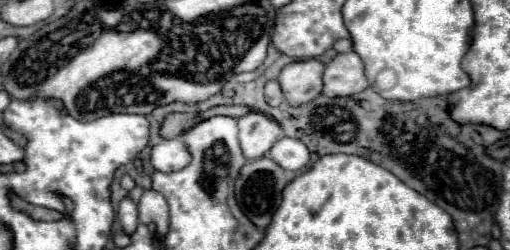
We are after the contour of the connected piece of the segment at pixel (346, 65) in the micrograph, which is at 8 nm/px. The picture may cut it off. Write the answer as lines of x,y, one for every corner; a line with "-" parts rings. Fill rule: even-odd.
355,51
339,53
333,61
325,65
323,71
323,91
321,95
333,97
351,97
367,89
369,83
363,73
363,61

